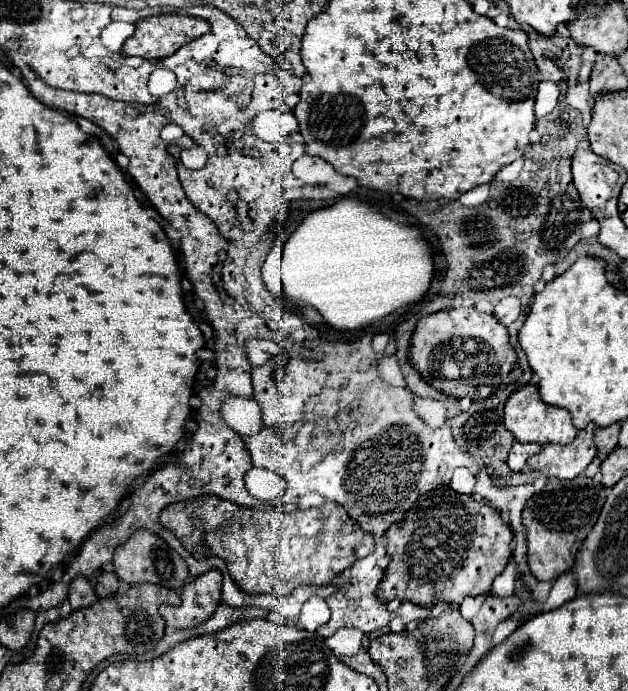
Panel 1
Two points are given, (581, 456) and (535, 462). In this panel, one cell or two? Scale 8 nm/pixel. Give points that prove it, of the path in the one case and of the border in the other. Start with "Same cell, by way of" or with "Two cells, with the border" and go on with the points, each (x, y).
Same cell, by way of (581, 460), (564, 462), (537, 466)

